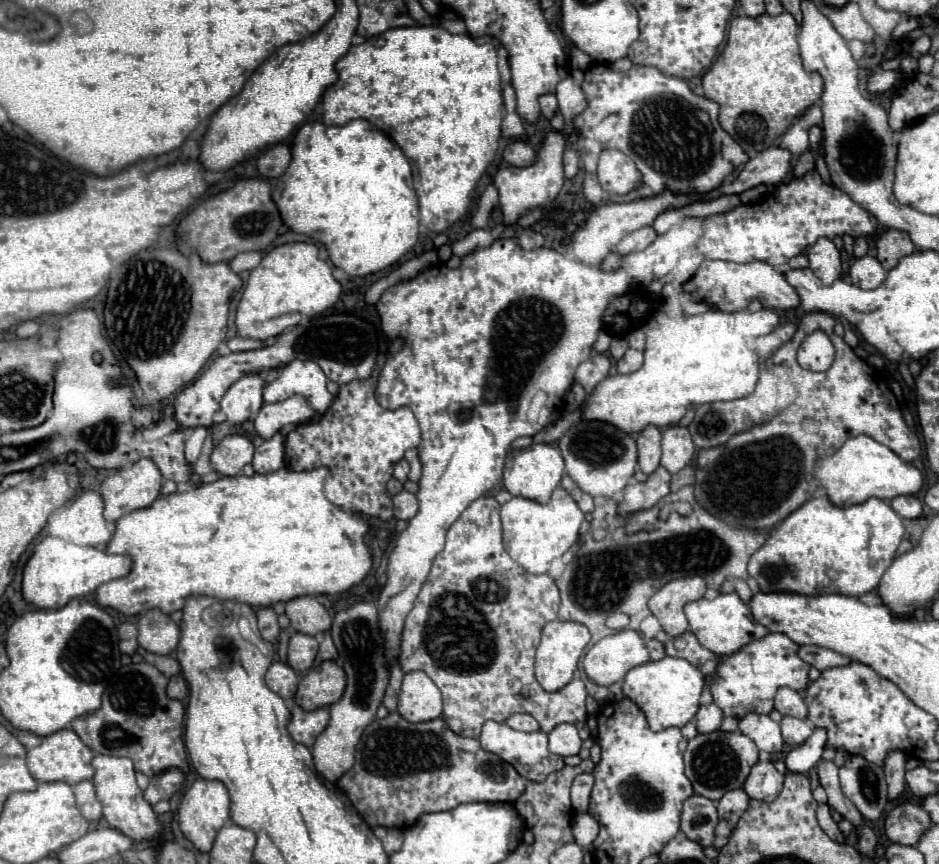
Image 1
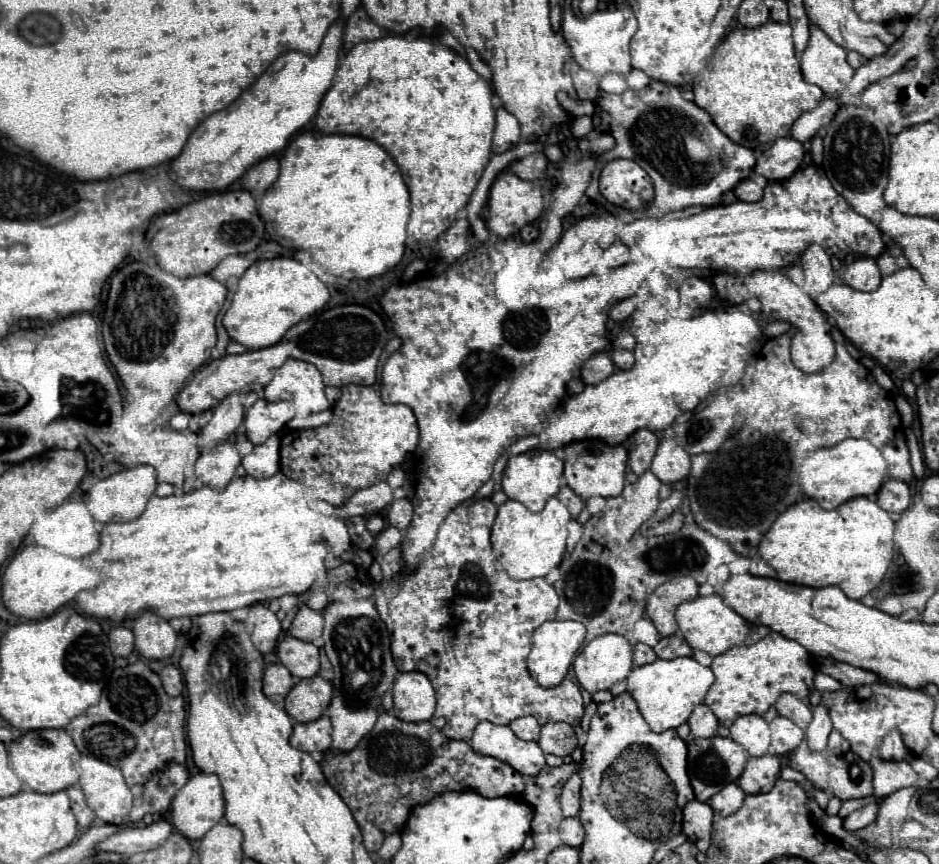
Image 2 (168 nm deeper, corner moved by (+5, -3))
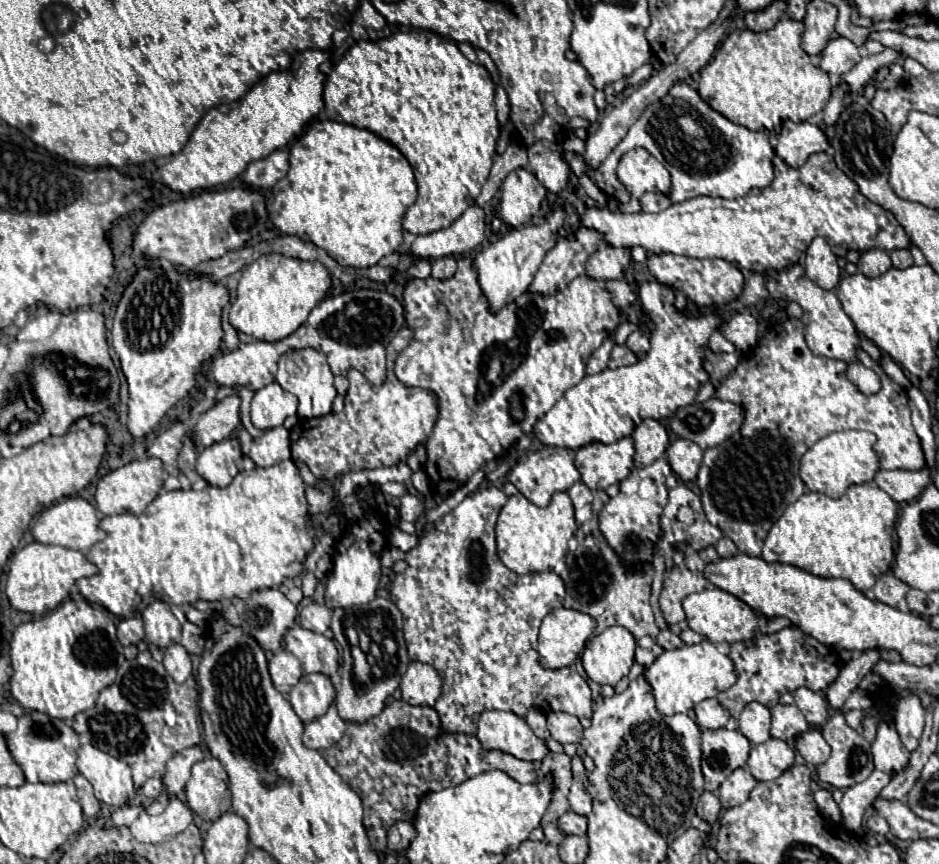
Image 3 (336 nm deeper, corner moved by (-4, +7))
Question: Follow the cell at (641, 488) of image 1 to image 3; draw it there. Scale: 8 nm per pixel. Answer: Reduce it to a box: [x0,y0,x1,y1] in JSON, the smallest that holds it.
[598,459,670,565]

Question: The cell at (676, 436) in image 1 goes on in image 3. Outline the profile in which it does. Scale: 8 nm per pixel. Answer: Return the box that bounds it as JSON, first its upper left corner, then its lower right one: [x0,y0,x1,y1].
[666,439,702,481]

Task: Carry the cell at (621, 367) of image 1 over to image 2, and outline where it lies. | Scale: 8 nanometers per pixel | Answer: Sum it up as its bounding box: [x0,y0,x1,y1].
[613,349,633,369]

